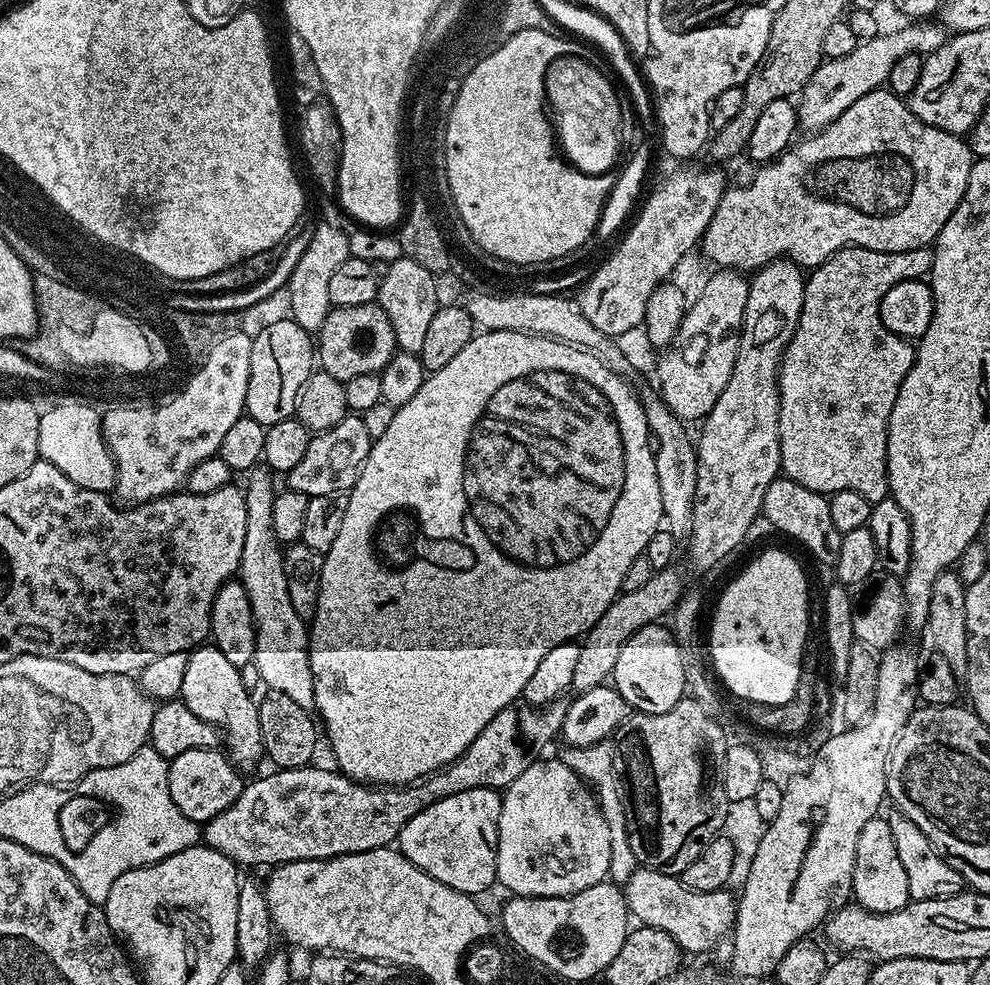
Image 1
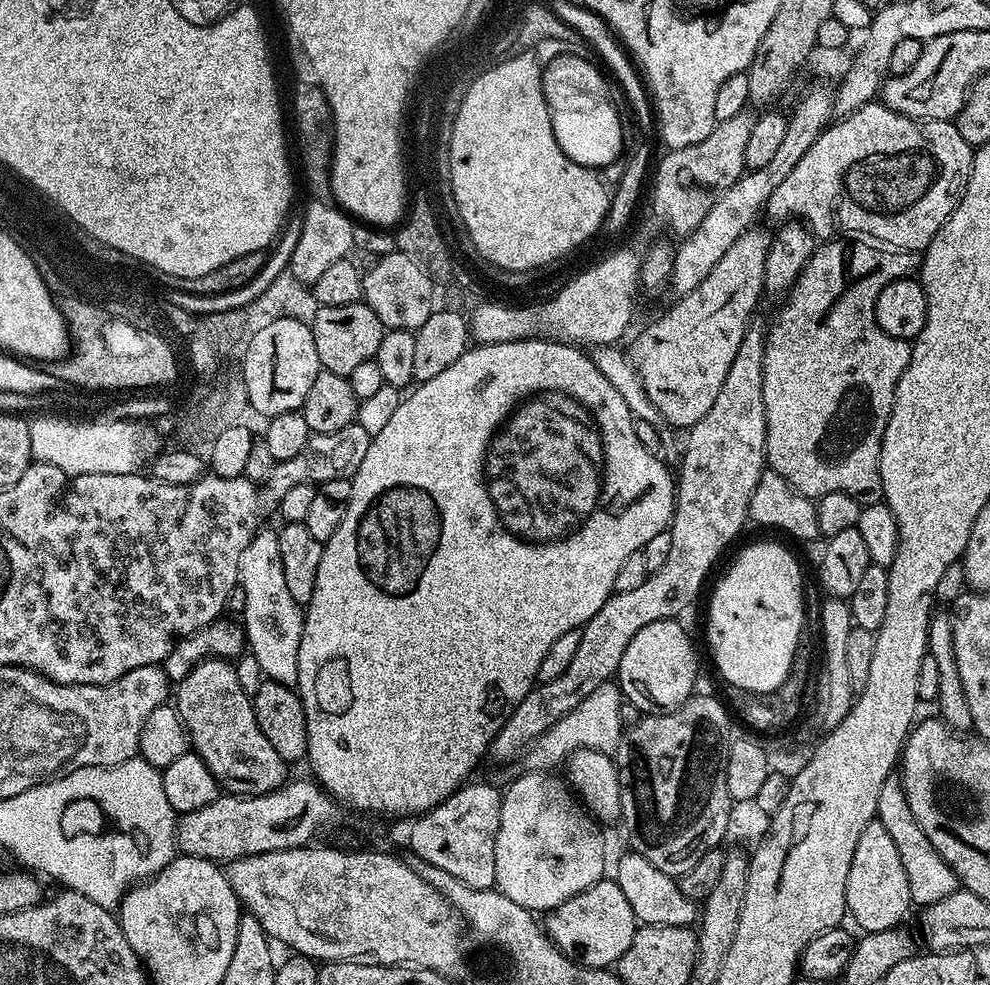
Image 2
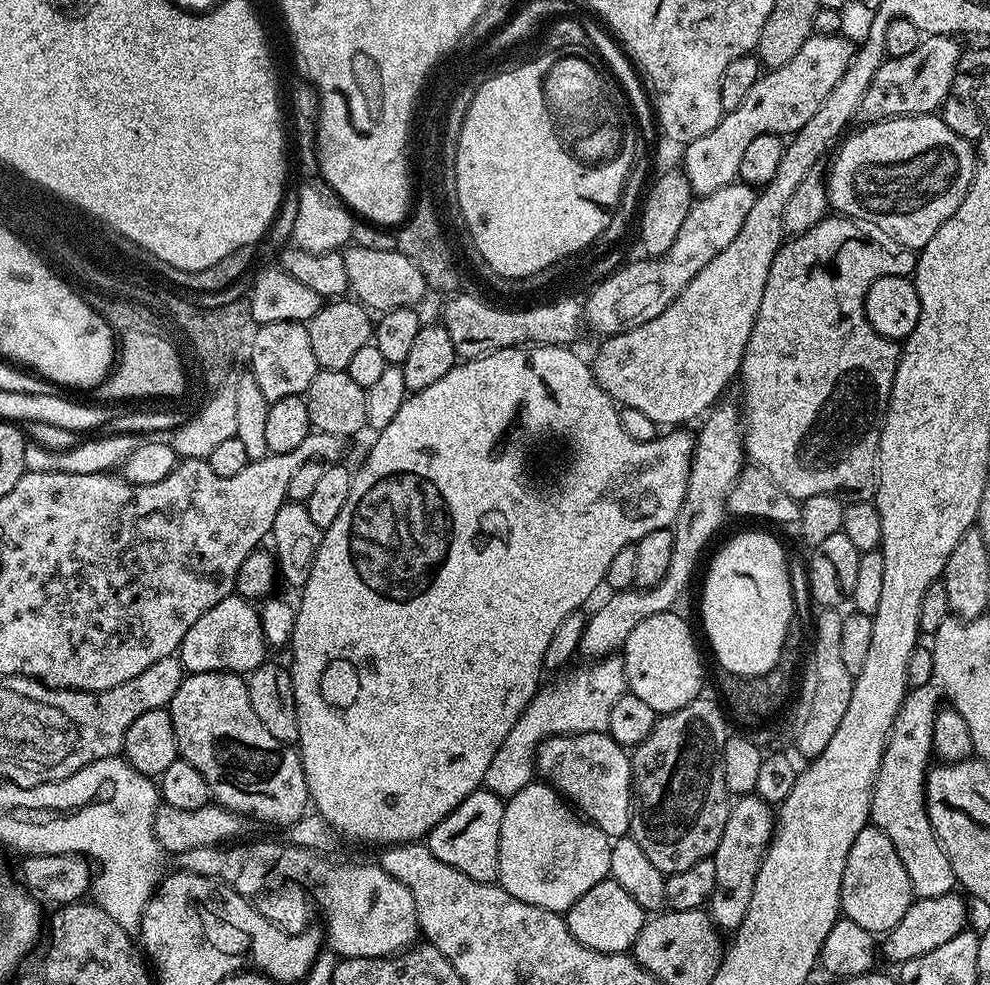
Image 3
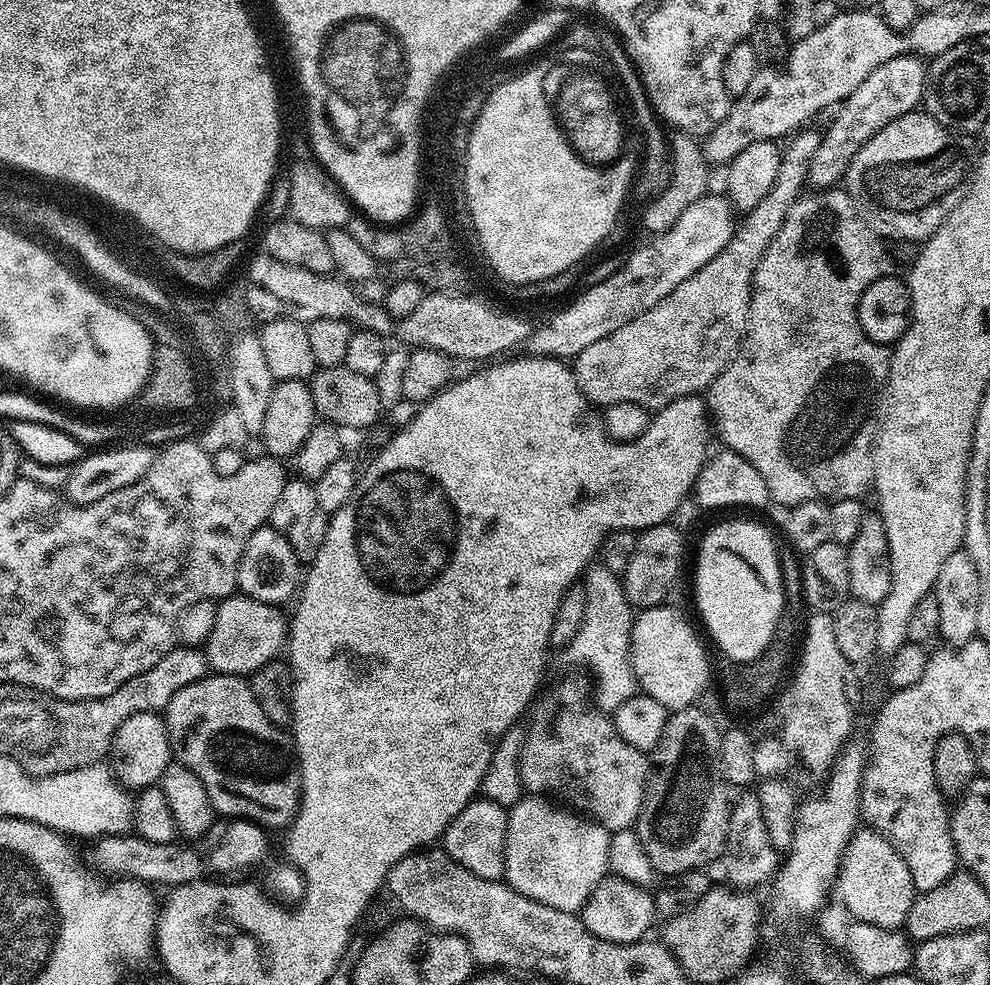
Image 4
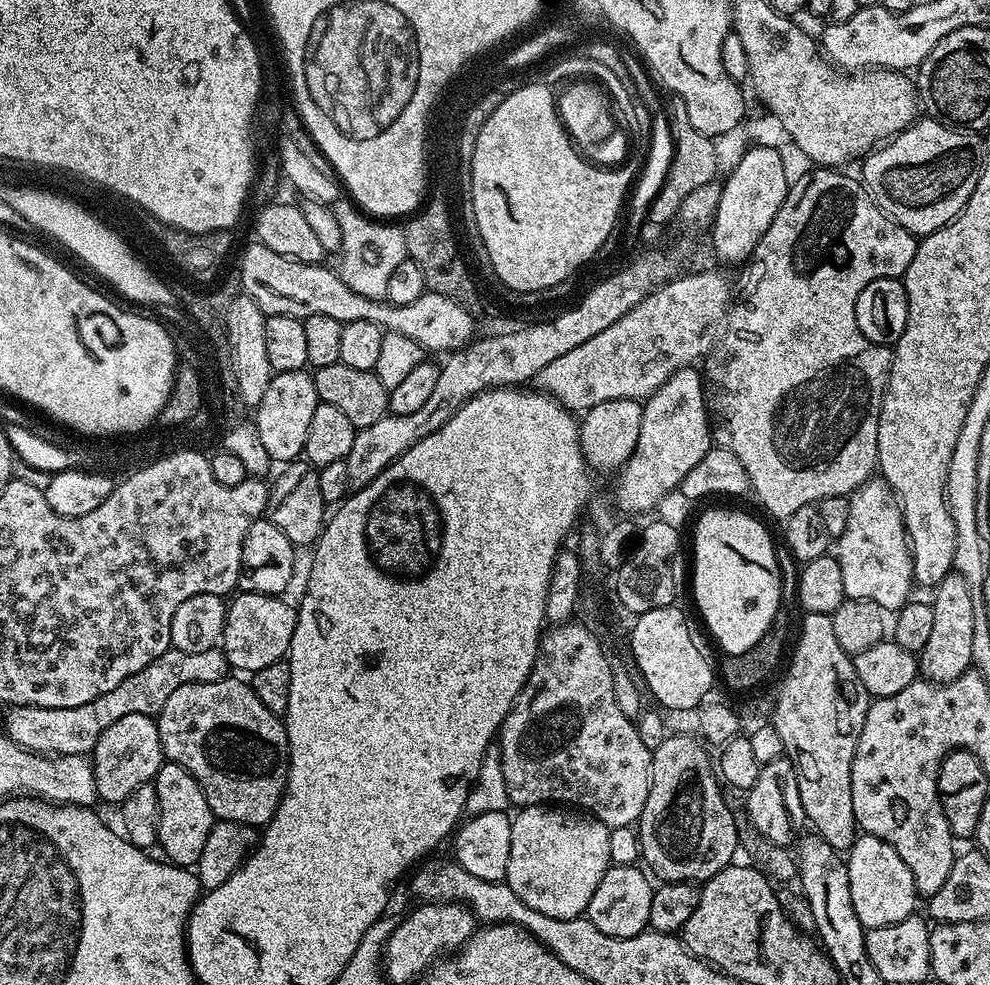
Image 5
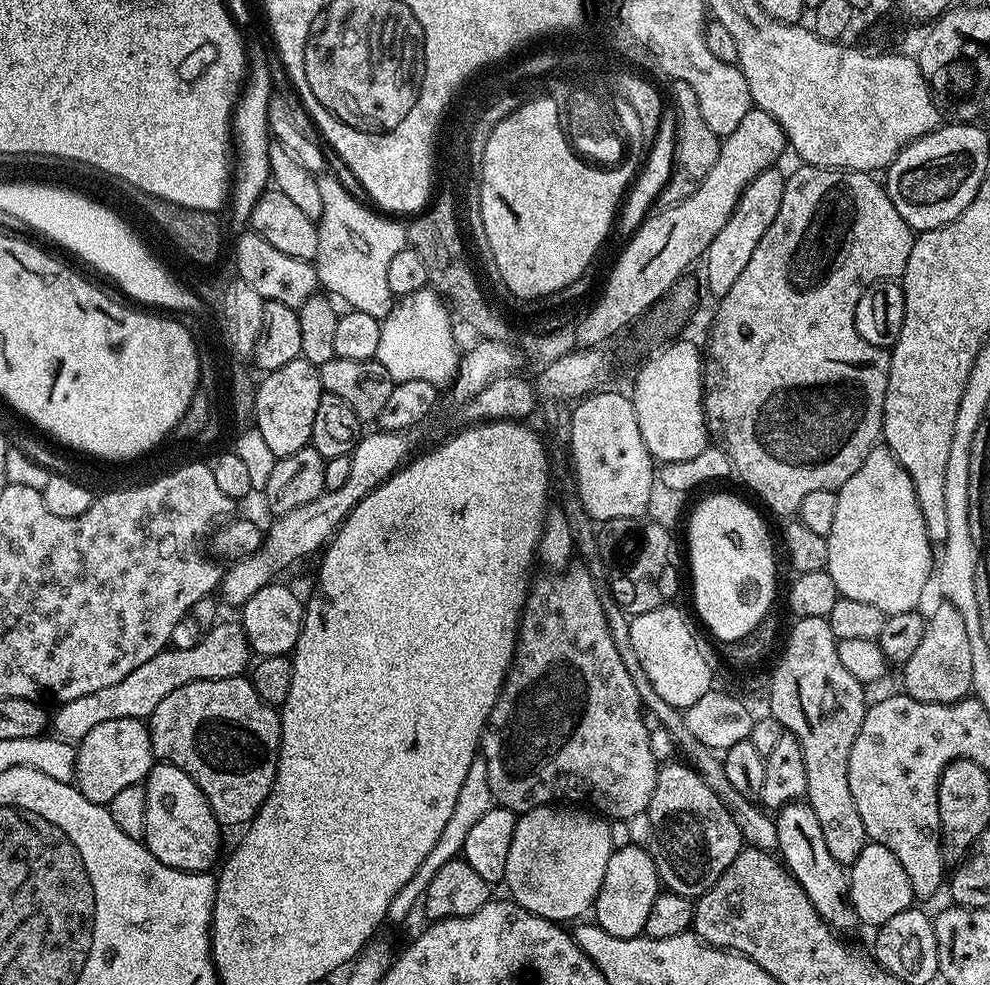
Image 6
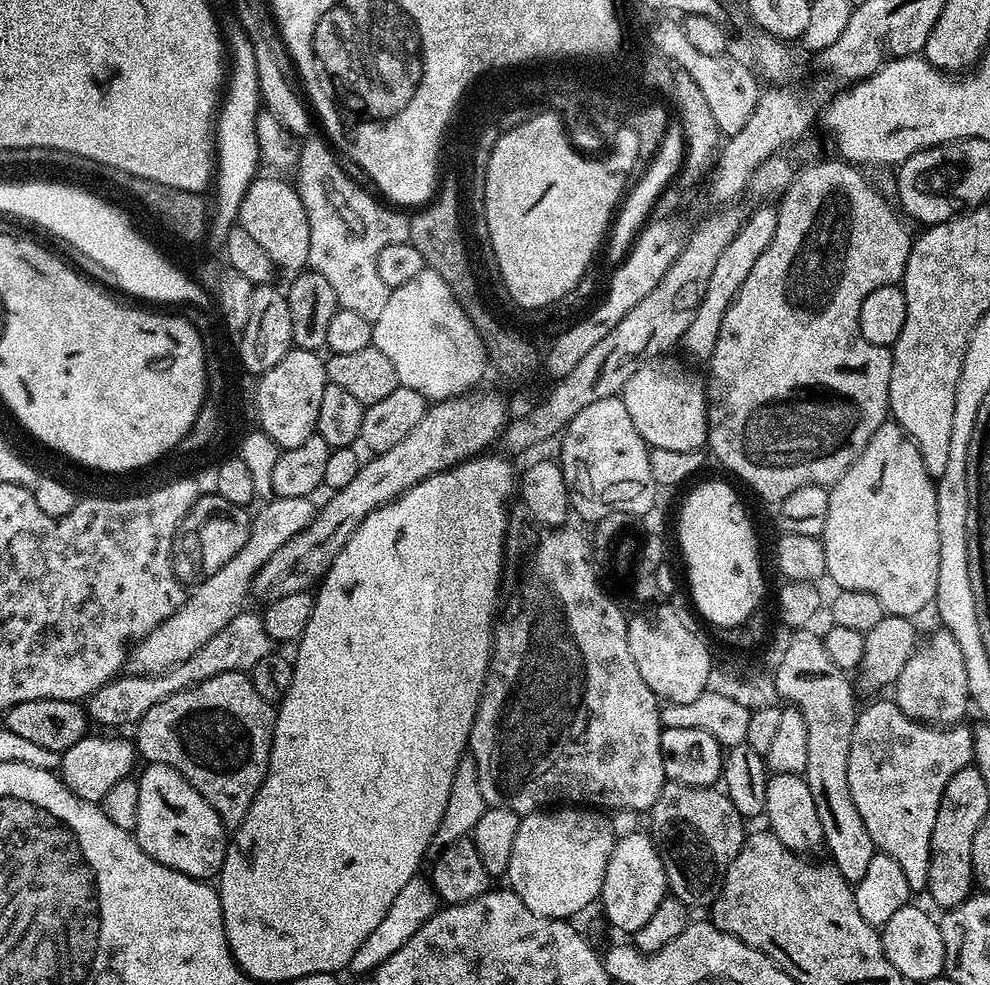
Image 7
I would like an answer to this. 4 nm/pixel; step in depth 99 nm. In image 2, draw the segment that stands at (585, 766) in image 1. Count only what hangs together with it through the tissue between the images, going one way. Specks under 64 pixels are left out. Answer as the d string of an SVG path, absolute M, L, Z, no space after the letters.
M609 682L598 686L594 694L583 700L574 710L570 710L546 734L542 734L527 748L522 757L524 772L547 772L563 765L570 754L579 748L589 748L609 754L615 753L626 724L620 721L620 704L622 693L615 683Z

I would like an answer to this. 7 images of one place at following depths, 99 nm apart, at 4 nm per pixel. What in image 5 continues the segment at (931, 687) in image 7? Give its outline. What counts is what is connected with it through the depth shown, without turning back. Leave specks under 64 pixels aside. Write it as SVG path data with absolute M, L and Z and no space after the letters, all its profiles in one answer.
M954 570L940 584L935 585L936 597L930 600L934 610L934 627L930 642L926 642L918 656L918 672L923 679L934 684L945 684L973 667L972 647L974 646L974 602L966 581Z

